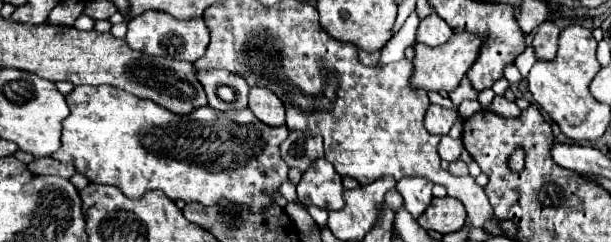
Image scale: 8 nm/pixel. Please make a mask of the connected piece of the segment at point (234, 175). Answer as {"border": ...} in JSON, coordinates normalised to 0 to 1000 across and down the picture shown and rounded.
{"border":[[[126,355],[106,413],[116,471],[103,496],[103,595],[87,653],[119,669],[126,711],[139,719],[146,752],[185,760],[211,818],[231,818],[244,785],[264,785],[280,826],[349,851],[362,818],[372,818],[375,835],[401,835],[414,876],[424,876],[440,851],[444,802],[457,793],[457,760],[470,736],[473,686],[457,645],[457,595],[473,554],[470,521],[444,529],[421,496],[408,446],[358,463],[332,438],[306,479],[290,479],[247,413],[214,397],[185,355]]]}

